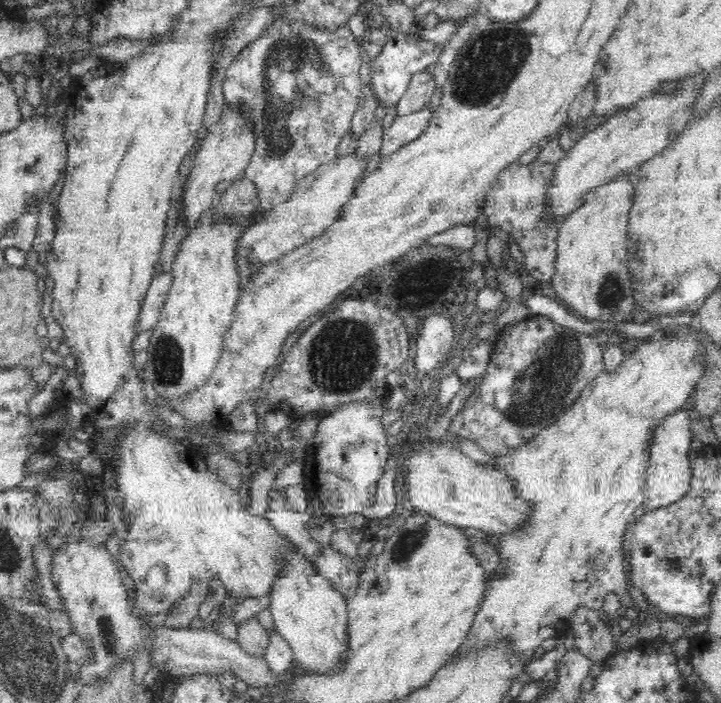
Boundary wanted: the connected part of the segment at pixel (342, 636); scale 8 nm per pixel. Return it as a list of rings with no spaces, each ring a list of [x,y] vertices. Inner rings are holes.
[[[300,554],[292,556],[292,566],[274,584],[269,607],[273,622],[286,641],[292,645],[295,671],[310,672],[317,676],[332,676],[346,668],[350,655],[348,631],[348,603],[328,579],[315,574],[313,566]]]

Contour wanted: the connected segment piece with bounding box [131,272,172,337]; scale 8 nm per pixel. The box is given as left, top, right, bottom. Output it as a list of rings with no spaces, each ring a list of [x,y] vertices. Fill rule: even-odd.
[[[169,272],[159,276],[151,276],[146,296],[142,301],[138,316],[135,318],[133,327],[131,328],[134,337],[148,332],[148,330],[153,330],[158,322],[160,322],[161,310],[167,299],[171,280],[172,277]]]

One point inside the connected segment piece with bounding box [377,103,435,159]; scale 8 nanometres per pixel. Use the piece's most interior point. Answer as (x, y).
(404, 129)

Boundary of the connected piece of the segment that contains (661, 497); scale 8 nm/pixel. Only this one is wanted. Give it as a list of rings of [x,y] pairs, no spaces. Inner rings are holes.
[[[686,409],[676,411],[666,419],[654,436],[654,446],[649,467],[649,484],[645,491],[643,514],[650,514],[660,508],[672,507],[683,500],[692,490],[694,483],[693,458],[696,452],[692,449],[694,430],[692,430],[693,416]]]

